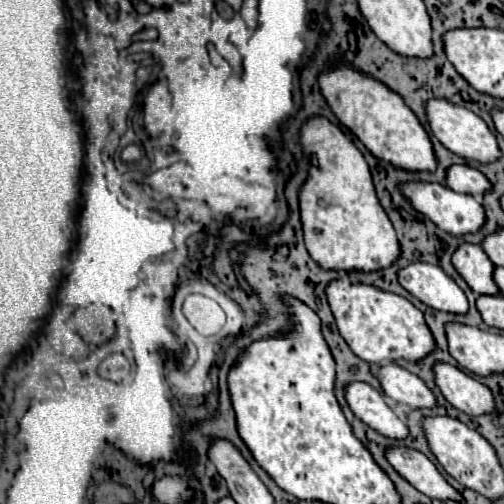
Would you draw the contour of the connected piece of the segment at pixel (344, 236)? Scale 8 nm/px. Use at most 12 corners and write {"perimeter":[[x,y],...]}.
{"perimeter":[[311,118],[303,236],[325,270],[399,260],[363,154]]}

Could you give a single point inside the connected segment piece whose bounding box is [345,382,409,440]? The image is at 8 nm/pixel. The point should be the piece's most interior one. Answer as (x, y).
(367, 404)

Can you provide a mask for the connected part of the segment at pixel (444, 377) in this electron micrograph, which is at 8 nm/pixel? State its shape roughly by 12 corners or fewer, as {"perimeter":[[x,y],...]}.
{"perimeter":[[449,364],[435,366],[435,382],[469,416],[495,412],[493,392]]}

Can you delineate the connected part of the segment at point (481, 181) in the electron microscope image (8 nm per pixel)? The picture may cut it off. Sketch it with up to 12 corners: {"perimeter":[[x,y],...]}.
{"perimeter":[[451,166],[449,188],[485,196],[491,182],[475,168]]}

